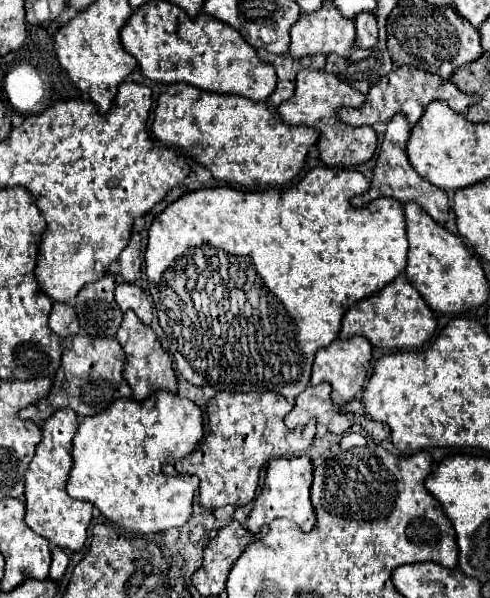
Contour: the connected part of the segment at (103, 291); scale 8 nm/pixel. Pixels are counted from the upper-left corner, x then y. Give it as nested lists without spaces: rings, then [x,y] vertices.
[[[104,275],[100,281],[88,283],[78,299],[76,313],[82,329],[94,337],[114,337],[120,323],[122,311],[114,301],[114,289],[122,283],[120,275]]]

